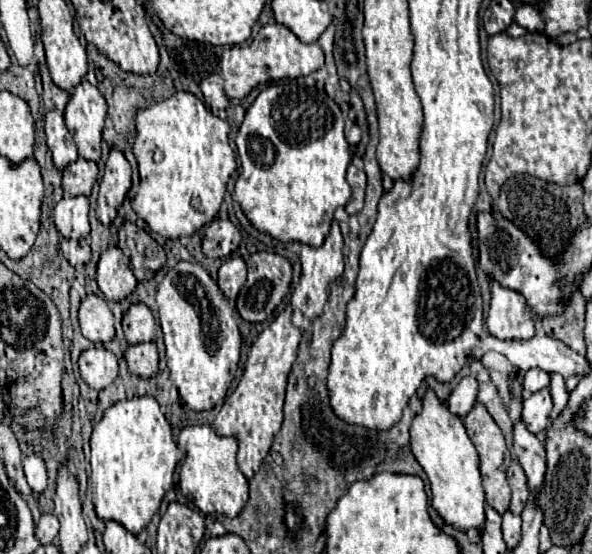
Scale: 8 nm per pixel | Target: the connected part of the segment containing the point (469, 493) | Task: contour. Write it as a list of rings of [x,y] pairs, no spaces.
[[[427,389],[423,397],[421,413],[417,413],[411,423],[411,451],[429,477],[433,507],[437,509],[437,513],[457,529],[483,529],[485,497],[479,475],[479,455],[463,427],[463,419],[459,415],[453,415],[431,389]]]

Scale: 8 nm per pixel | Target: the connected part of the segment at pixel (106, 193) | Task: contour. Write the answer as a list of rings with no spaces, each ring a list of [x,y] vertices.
[[[111,149],[111,155],[105,165],[105,173],[101,179],[99,199],[97,199],[97,219],[103,225],[109,225],[131,189],[131,167],[121,151]]]

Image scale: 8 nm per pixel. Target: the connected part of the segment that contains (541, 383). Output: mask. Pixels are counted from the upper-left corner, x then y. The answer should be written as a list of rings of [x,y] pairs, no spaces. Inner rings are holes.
[[[533,369],[533,371],[527,371],[527,373],[525,373],[523,389],[525,389],[527,395],[529,395],[529,393],[535,393],[535,391],[547,387],[547,385],[549,385],[549,373],[547,373],[547,371],[537,371],[537,369]]]

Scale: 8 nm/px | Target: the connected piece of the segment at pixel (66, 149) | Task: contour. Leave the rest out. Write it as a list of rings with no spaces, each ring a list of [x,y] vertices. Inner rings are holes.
[[[49,111],[45,115],[45,136],[48,149],[53,155],[53,163],[59,171],[63,171],[69,163],[77,159],[75,143],[71,139],[71,133],[65,127],[61,113]]]

